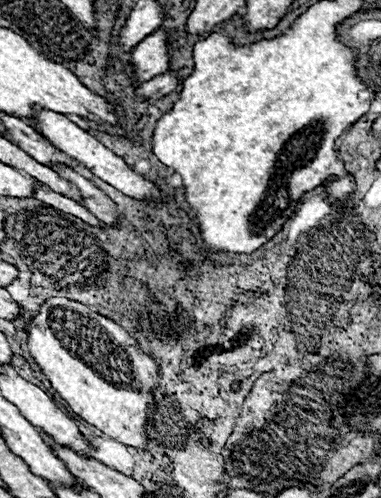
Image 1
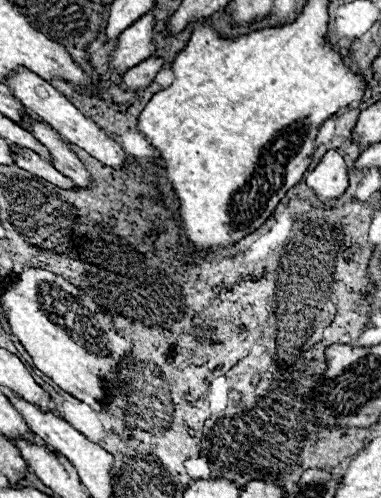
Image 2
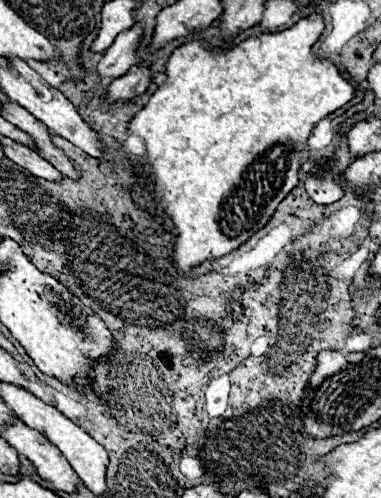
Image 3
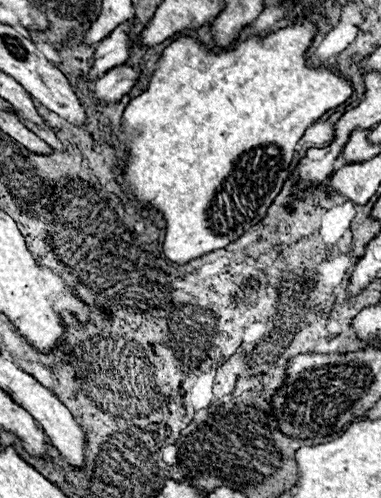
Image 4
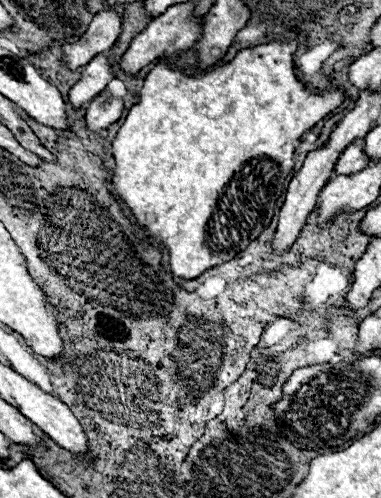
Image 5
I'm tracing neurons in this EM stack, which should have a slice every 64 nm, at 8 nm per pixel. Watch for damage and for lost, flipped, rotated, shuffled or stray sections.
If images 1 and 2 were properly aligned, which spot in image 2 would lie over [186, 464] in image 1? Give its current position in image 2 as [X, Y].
[165, 443]

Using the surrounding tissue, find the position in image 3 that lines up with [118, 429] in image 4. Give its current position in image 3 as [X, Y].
[134, 444]

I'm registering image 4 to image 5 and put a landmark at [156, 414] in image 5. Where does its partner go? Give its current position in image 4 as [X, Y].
[141, 400]

